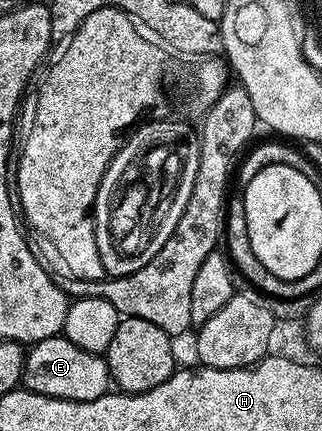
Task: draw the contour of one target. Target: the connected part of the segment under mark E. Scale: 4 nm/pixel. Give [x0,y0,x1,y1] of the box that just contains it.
[23,334,111,401]

